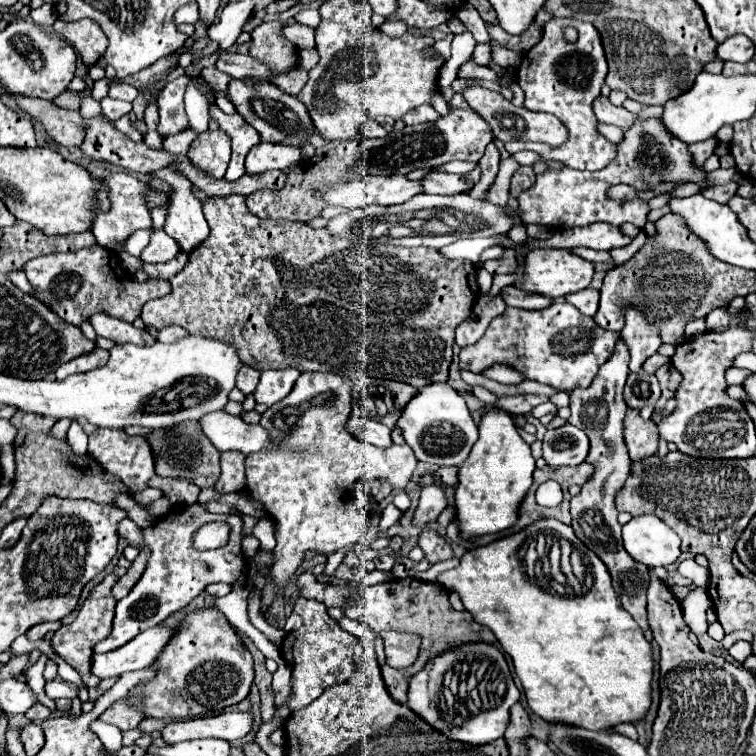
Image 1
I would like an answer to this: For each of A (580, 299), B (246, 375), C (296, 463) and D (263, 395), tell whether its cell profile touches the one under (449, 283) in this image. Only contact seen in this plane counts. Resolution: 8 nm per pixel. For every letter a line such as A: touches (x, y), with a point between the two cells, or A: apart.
A: apart
B: touches (251, 367)
C: touches (327, 372)
D: touches (282, 368)

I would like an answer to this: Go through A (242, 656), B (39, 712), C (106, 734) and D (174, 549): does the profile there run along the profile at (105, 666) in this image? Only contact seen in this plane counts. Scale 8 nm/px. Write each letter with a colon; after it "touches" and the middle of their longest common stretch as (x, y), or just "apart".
A: touches (164, 645)
B: apart
C: apart
D: touches (129, 639)

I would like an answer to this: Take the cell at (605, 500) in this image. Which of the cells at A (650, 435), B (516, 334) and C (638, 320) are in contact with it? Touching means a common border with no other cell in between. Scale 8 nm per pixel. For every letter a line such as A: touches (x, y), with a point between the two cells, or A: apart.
A: touches (623, 436)
B: touches (597, 371)
C: touches (628, 353)

